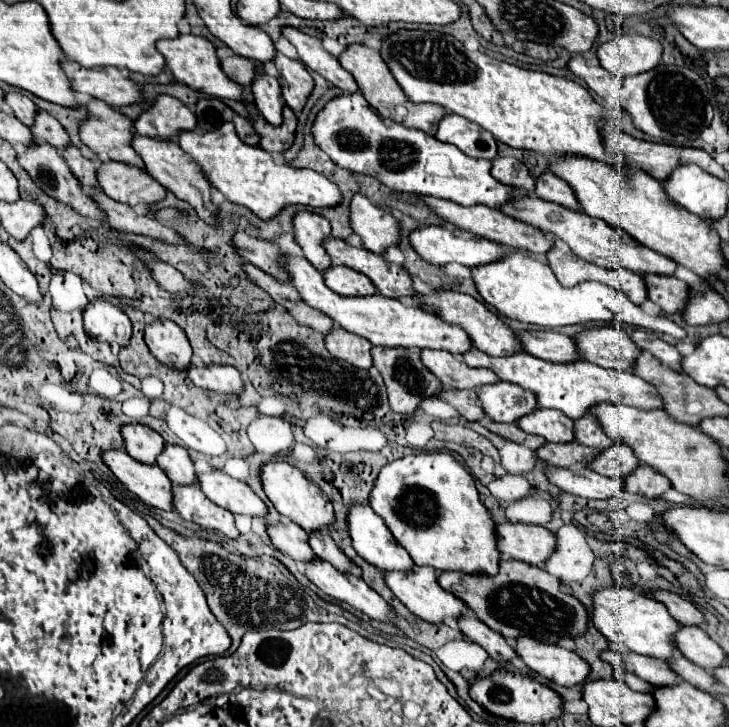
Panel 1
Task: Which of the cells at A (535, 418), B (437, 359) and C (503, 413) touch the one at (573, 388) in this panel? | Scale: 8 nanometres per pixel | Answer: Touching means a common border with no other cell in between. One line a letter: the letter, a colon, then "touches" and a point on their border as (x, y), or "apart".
A: touches (558, 409)
B: touches (479, 367)
C: touches (523, 388)

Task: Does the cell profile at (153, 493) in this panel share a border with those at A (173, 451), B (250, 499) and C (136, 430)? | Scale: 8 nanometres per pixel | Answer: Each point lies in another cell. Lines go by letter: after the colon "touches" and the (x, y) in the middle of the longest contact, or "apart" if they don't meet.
A: touches (164, 473)
B: apart
C: touches (137, 459)

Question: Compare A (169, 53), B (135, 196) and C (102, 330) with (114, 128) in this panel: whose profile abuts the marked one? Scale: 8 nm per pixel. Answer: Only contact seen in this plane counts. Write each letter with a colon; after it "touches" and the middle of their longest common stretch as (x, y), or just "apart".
A: apart
B: touches (124, 163)
C: apart

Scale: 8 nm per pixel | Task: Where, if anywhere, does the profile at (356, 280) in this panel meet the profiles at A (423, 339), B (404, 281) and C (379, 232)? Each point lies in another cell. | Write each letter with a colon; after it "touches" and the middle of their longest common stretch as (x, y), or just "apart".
A: touches (342, 294)
B: touches (360, 273)
C: apart

